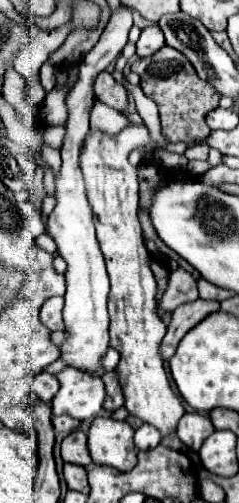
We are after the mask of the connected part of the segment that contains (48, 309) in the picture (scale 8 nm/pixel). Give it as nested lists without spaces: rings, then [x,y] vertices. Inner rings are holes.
[[[60,296],[48,299],[41,307],[40,320],[49,331],[63,331],[63,307],[64,298]]]

